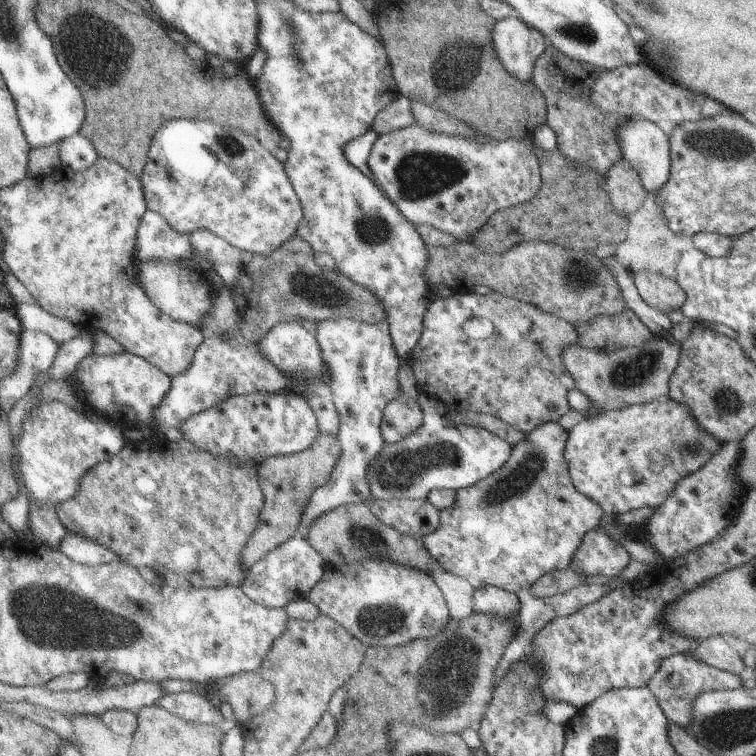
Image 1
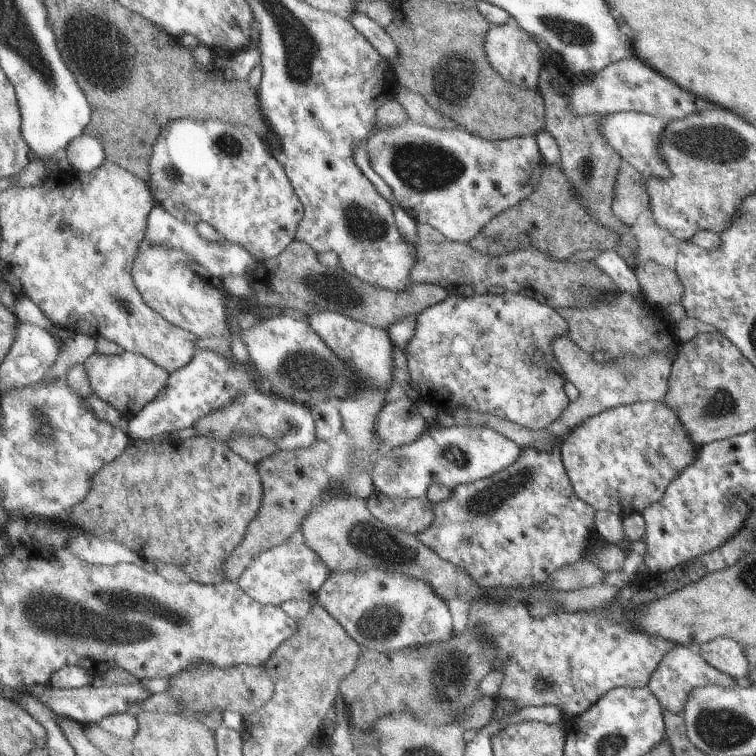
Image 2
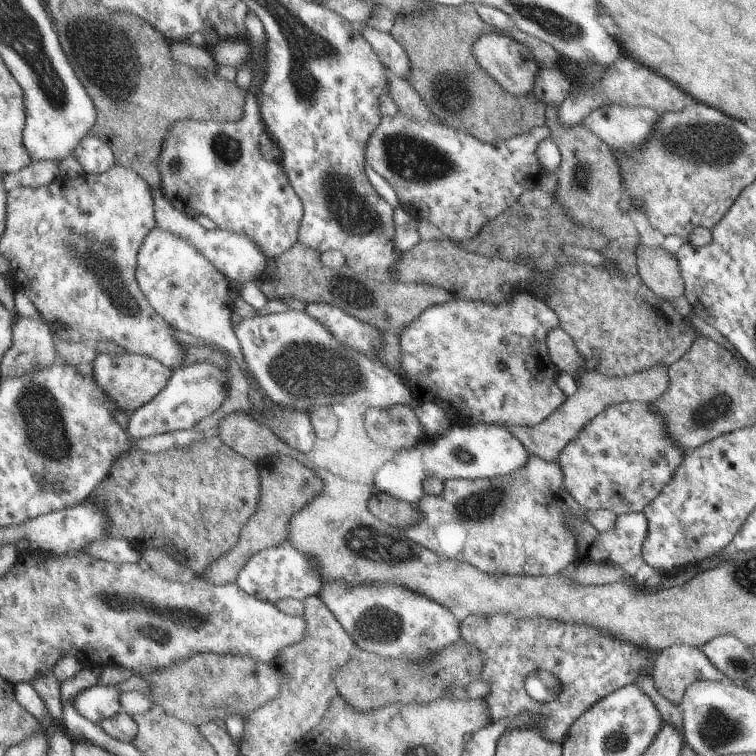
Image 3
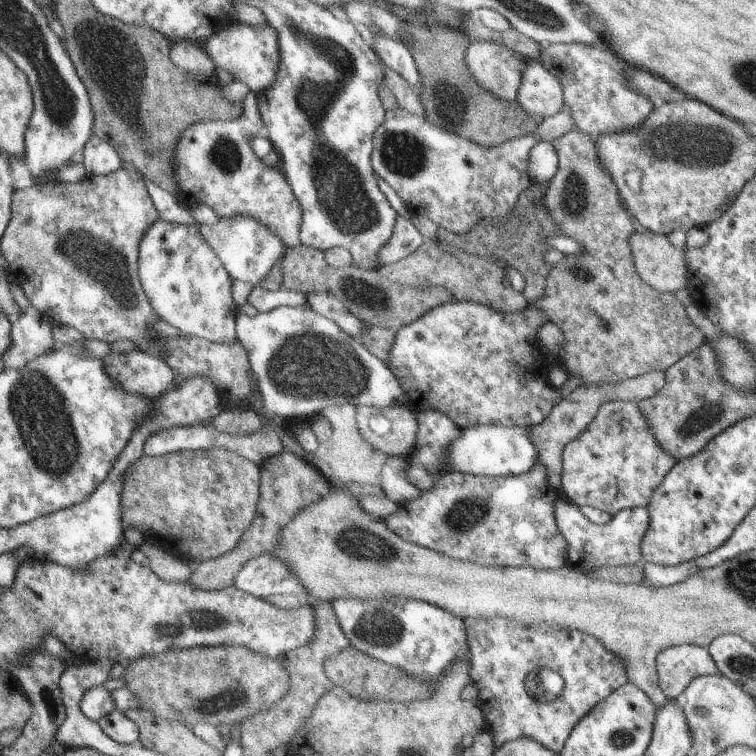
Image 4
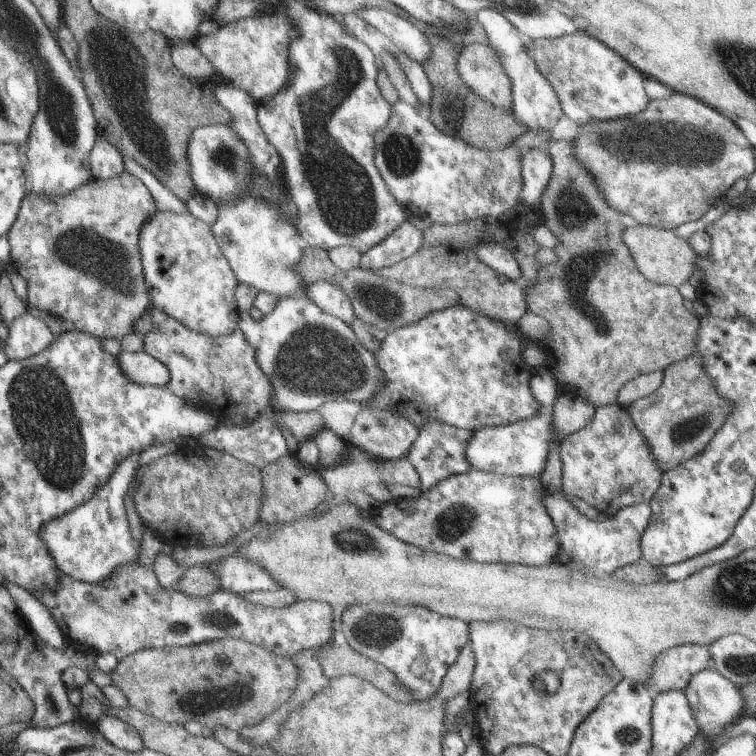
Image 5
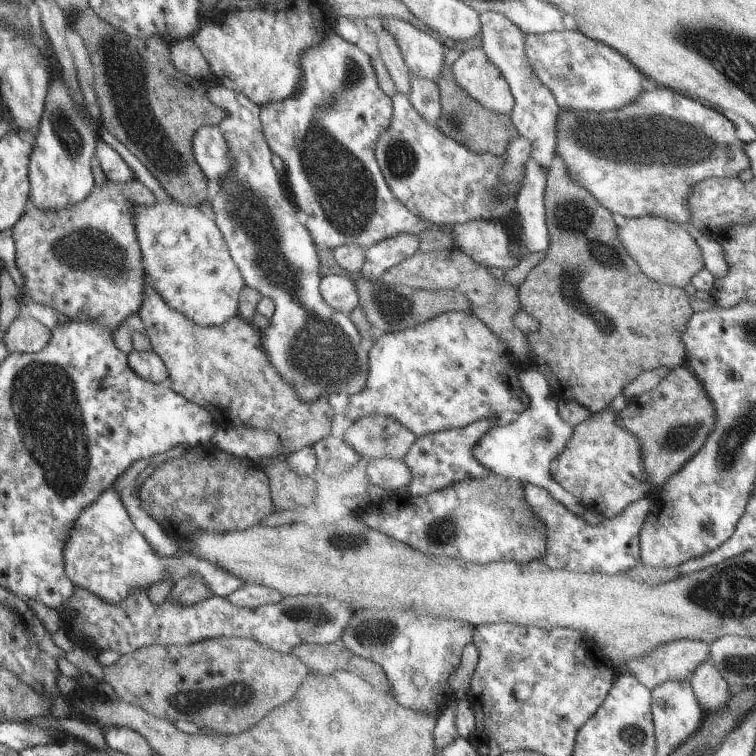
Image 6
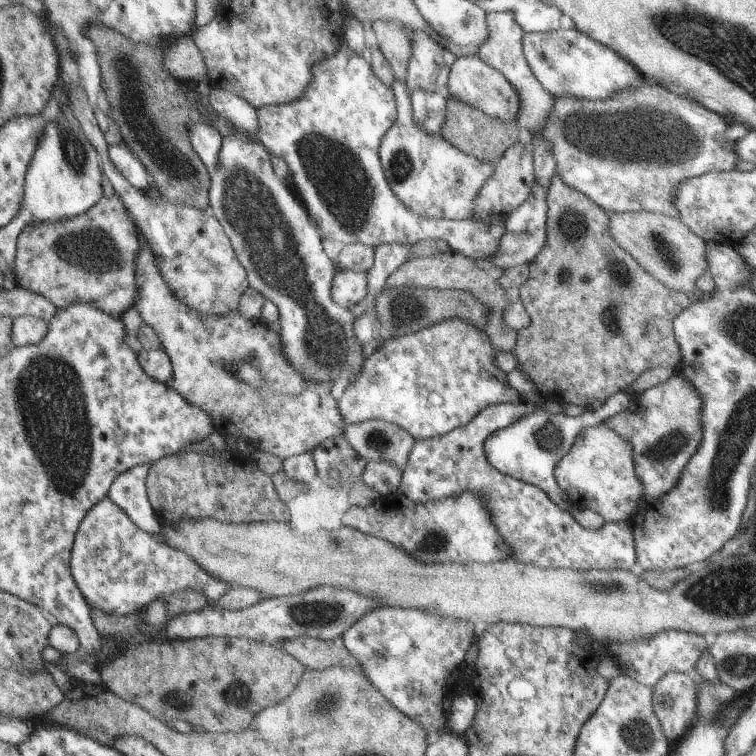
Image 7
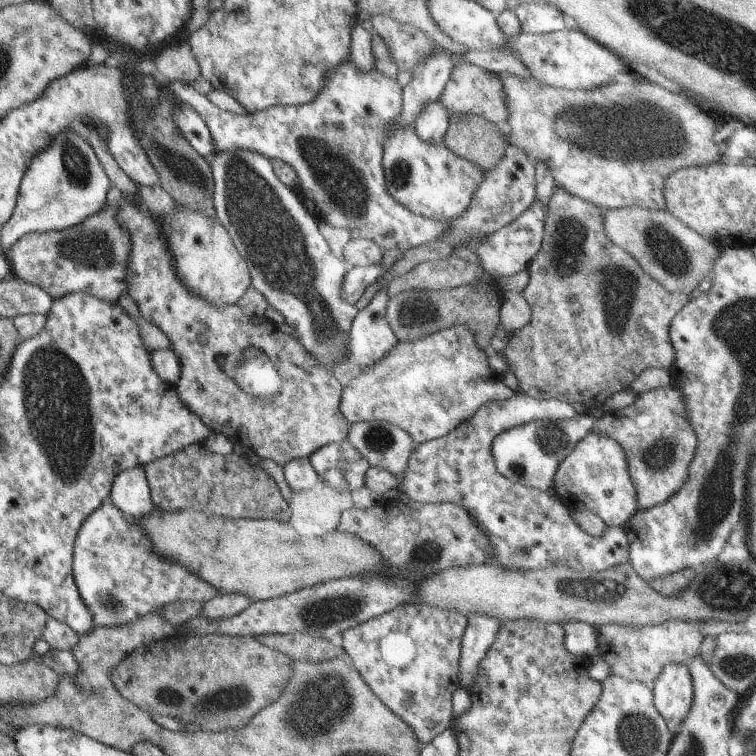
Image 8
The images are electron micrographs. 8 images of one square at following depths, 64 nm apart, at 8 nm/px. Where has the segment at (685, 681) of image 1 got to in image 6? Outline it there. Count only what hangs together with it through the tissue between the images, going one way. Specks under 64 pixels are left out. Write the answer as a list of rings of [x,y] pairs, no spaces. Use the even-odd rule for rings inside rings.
[[[676,639],[666,643],[650,654],[645,654],[640,658],[632,658],[626,662],[630,674],[645,687],[654,692],[657,686],[670,679],[688,680],[693,672],[701,665],[702,662],[709,660],[709,645],[700,641],[689,641],[688,639]]]

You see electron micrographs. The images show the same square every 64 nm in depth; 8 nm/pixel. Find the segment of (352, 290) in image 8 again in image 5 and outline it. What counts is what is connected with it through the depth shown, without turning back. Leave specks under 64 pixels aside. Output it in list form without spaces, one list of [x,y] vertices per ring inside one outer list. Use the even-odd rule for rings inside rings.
[[[317,282],[307,288],[307,298],[322,312],[344,320],[351,327],[356,315],[355,304],[344,297],[344,292],[334,283]]]

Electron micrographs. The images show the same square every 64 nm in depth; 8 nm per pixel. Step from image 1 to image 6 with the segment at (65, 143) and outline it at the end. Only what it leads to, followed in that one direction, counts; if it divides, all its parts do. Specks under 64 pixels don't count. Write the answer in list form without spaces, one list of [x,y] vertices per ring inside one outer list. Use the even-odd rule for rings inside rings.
[[[102,127],[94,157],[99,161],[102,171],[109,181],[120,183],[138,181],[136,172],[126,164],[126,160],[121,156],[121,151],[124,150],[124,147],[125,145],[112,133]]]

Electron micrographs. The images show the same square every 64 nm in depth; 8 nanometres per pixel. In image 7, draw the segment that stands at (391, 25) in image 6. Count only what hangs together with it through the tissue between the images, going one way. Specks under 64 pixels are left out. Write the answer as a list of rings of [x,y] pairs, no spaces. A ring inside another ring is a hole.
[[[424,31],[410,32],[412,58],[407,70],[405,87],[408,94],[416,90],[445,91],[450,69],[457,59],[453,51],[432,40]]]

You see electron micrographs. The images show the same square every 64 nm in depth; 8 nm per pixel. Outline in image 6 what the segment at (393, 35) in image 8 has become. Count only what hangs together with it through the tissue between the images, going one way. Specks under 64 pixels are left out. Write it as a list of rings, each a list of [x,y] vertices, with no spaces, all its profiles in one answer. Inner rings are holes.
[[[382,22],[382,28],[376,33],[378,37],[378,50],[381,61],[390,73],[392,82],[395,84],[398,93],[411,95],[411,75],[410,68],[404,60],[400,50],[400,44],[387,32],[385,22]]]

